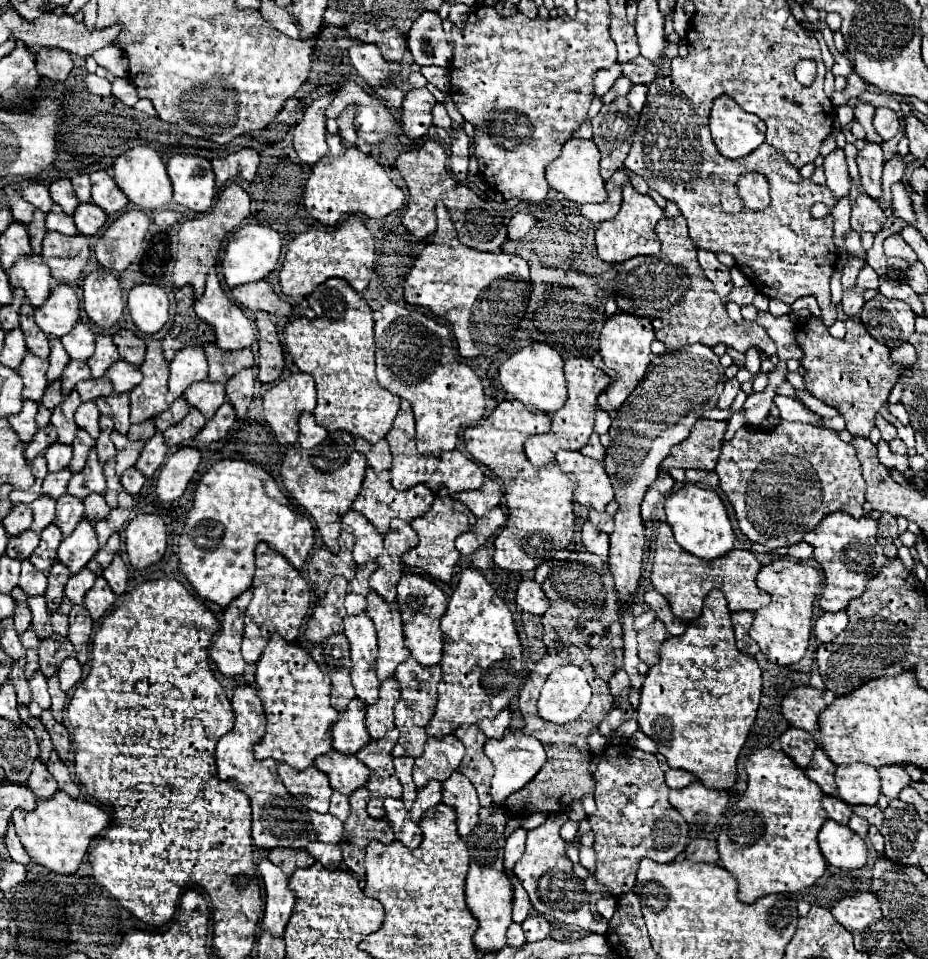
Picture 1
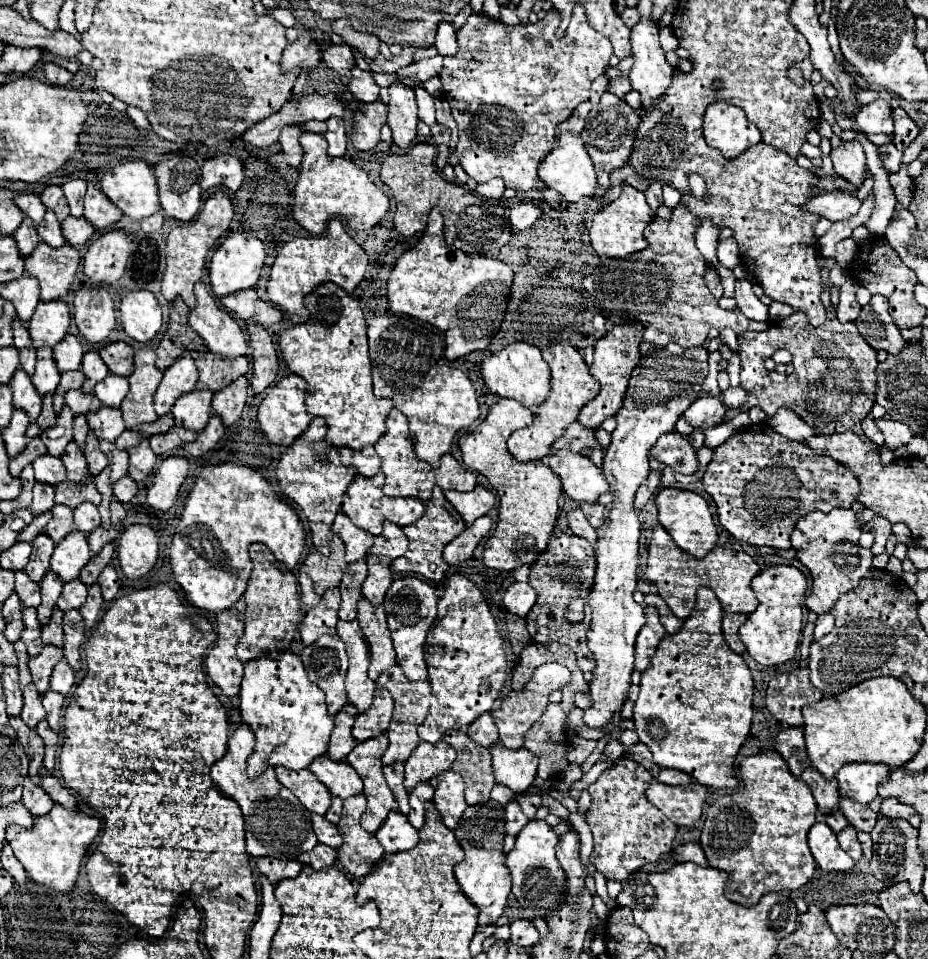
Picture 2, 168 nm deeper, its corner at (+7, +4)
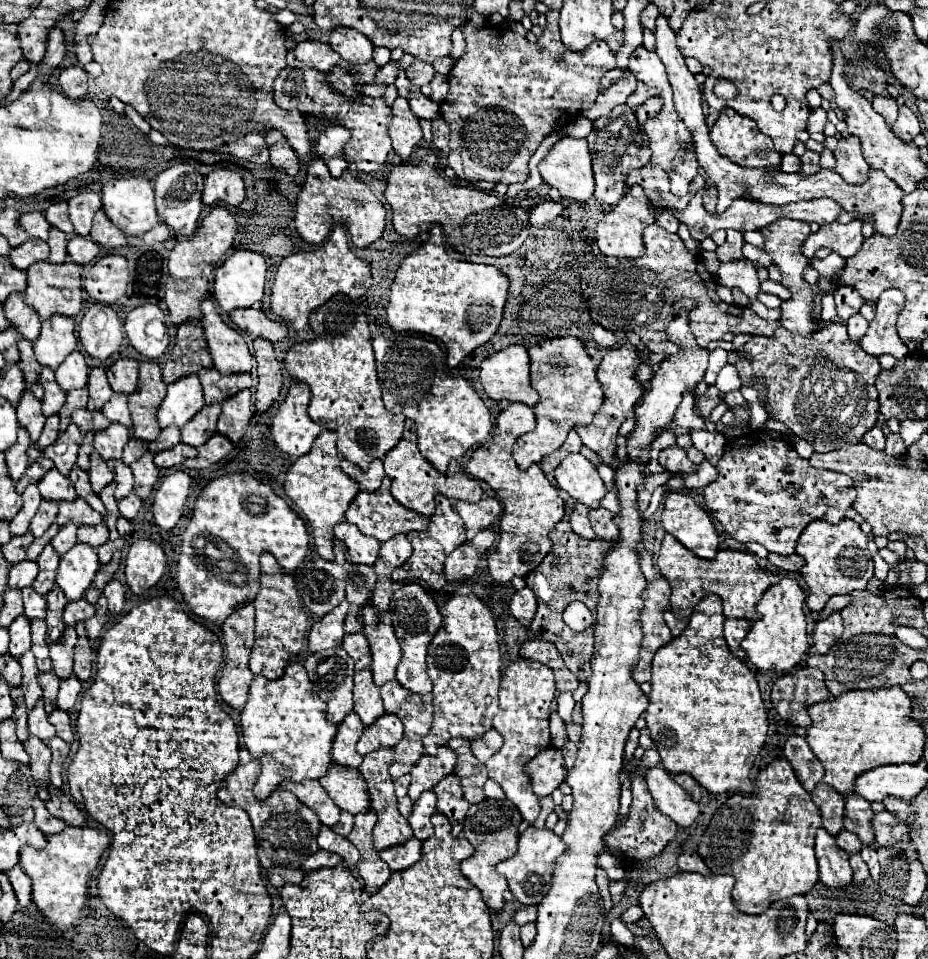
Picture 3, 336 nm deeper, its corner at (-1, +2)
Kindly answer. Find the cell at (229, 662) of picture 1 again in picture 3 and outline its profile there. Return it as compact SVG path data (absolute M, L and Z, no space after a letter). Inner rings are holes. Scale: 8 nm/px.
M251 603L237 609L233 615L229 615L221 627L223 637L225 637L225 659L221 665L221 677L217 679L217 689L221 693L221 699L227 701L237 711L241 711L245 707L249 683L253 679L253 673L249 669L249 653L251 653L251 647L255 641L253 627L255 627L255 607Z

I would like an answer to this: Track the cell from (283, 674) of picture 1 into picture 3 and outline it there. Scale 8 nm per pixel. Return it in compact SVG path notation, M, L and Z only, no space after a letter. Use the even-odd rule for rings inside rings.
M287 663L281 679L269 681L263 675L255 675L249 687L249 699L241 711L241 733L251 757L259 757L261 773L255 783L255 797L267 799L267 795L283 781L321 779L331 765L331 745L337 735L337 727L327 721L327 705L313 689L307 671L301 663Z

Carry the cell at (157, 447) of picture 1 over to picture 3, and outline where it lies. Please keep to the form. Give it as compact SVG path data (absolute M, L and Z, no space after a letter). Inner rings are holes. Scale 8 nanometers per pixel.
M145 453L141 459L131 463L131 471L135 475L135 493L141 499L151 497L151 491L159 479L159 467L153 463L153 453Z

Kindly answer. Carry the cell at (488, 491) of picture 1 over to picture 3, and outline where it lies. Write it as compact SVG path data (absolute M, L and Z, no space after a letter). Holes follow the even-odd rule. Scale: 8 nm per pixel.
M483 497L477 503L467 503L467 501L451 501L455 513L465 523L467 529L467 539L471 541L477 531L489 527L501 513L501 503L495 497Z

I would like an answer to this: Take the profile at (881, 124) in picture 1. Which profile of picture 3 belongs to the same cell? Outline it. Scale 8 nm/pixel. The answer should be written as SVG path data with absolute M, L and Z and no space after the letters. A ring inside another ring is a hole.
M875 95L871 103L873 103L875 111L877 111L877 113L881 113L881 115L887 119L887 123L889 123L889 125L893 125L893 123L895 123L895 119L897 119L897 103L895 103L895 99L893 99L893 97Z

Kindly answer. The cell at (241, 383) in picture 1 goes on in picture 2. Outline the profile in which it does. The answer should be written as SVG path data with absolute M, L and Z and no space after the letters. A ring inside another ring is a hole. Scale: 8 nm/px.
M239 377L229 387L213 395L211 409L215 415L221 417L223 425L231 427L241 417L241 411L247 401L247 385L247 377Z

